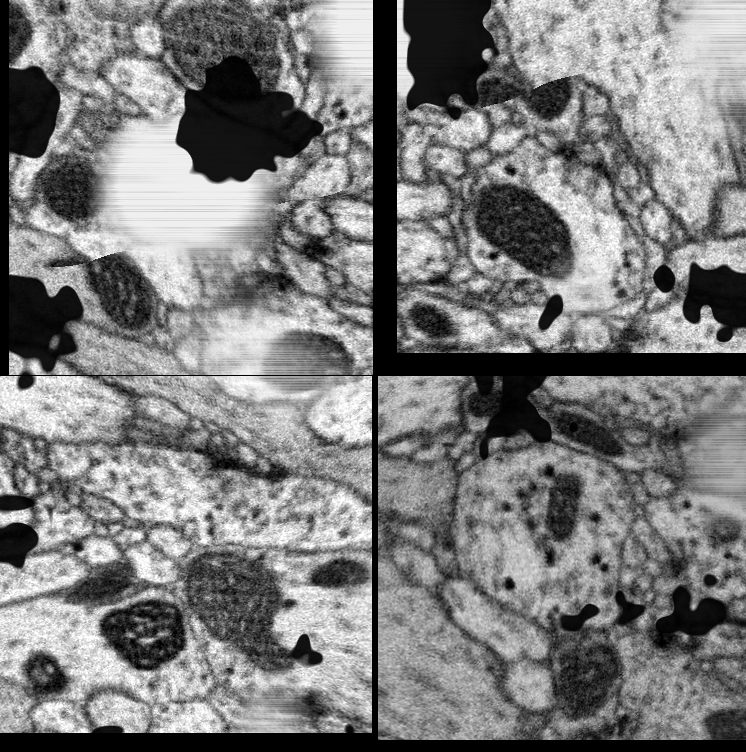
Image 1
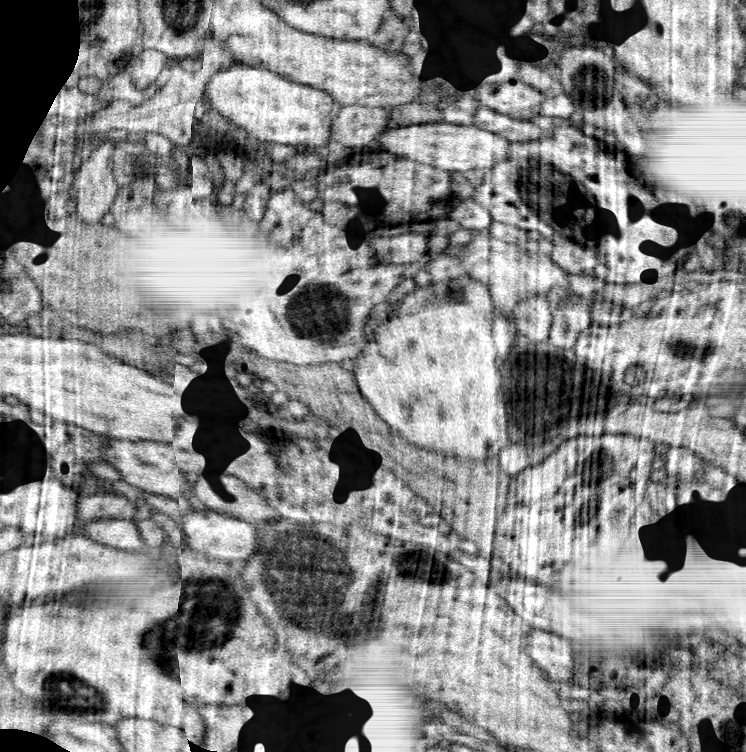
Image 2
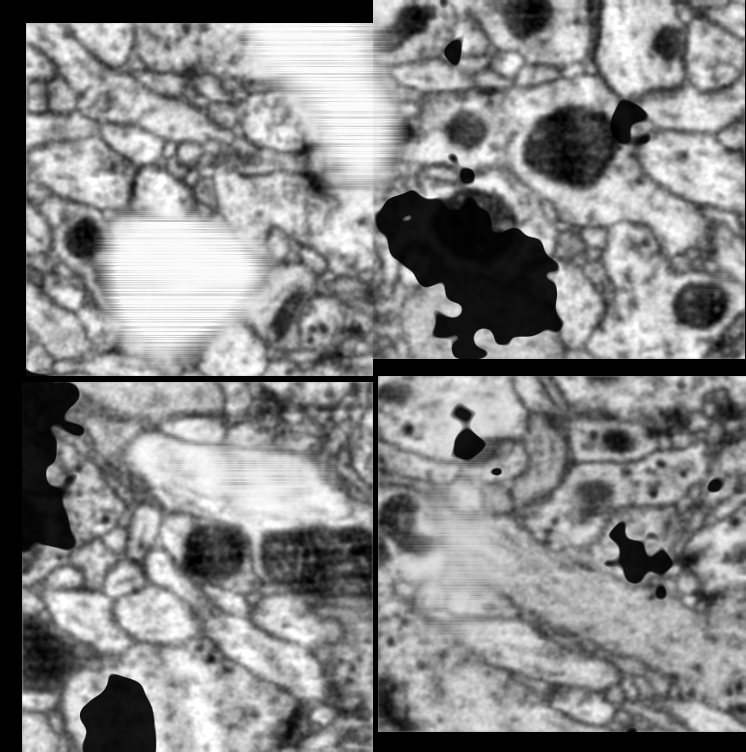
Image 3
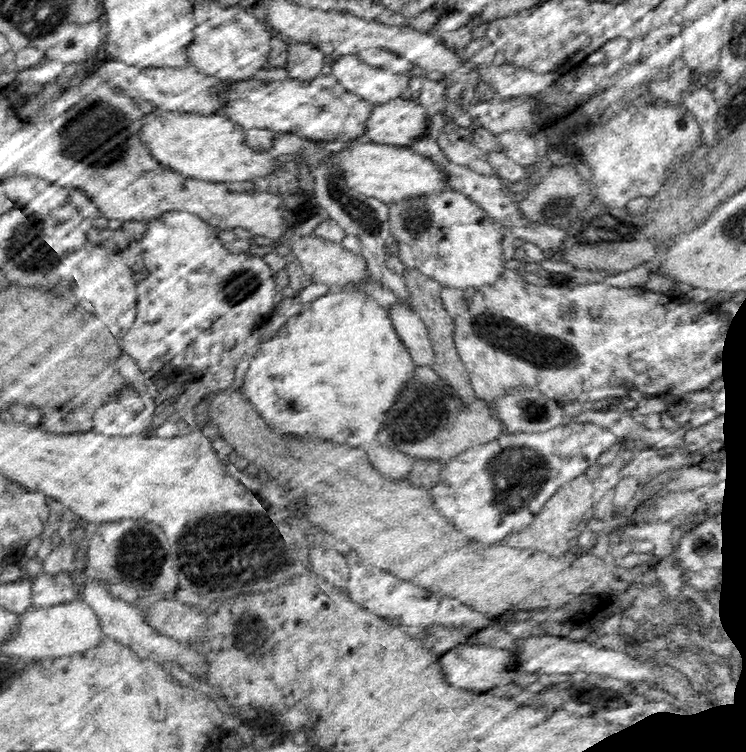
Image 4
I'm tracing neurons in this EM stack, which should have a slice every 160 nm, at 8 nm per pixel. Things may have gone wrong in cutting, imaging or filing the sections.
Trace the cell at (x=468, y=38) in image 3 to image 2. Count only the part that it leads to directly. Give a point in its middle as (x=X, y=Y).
(x=146, y=69)

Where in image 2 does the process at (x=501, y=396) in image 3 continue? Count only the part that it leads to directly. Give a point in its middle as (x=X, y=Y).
(x=446, y=372)

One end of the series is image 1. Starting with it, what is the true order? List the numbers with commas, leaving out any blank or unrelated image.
1, 2, 4, 3

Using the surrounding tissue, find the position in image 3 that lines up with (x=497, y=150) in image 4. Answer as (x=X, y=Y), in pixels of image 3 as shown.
(x=244, y=229)

